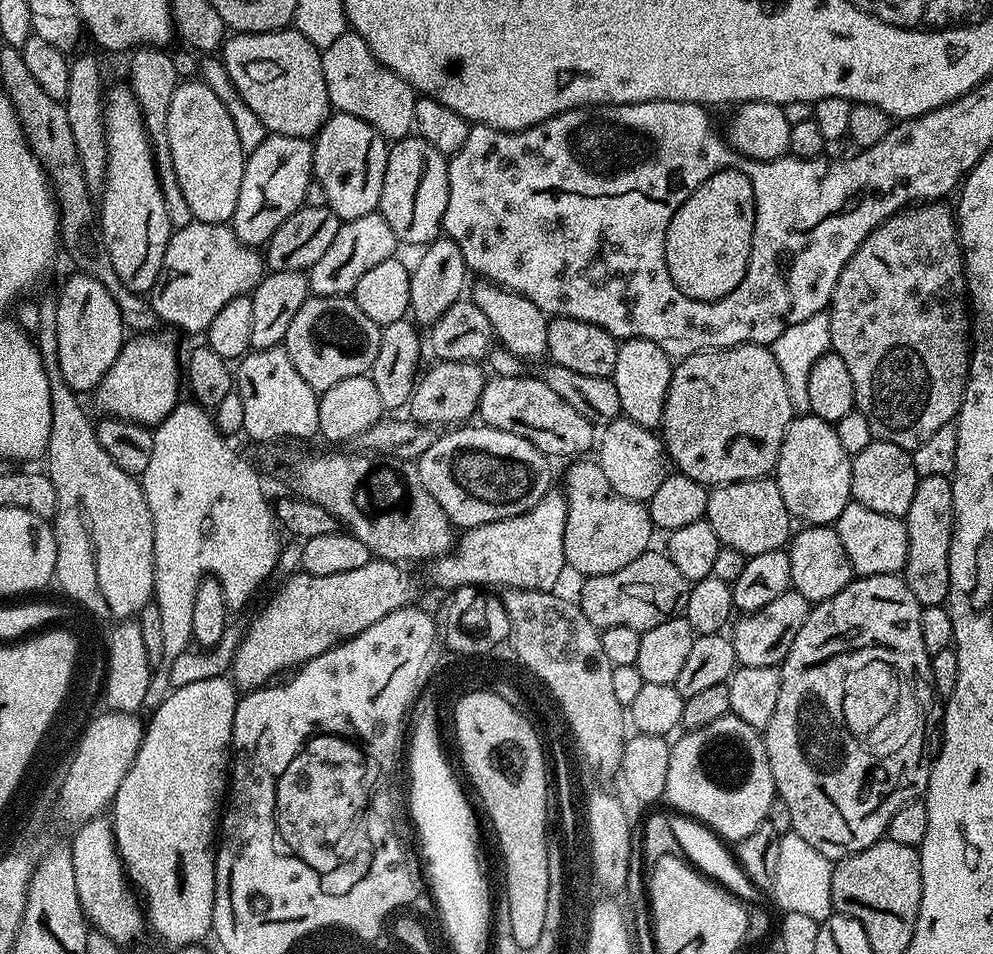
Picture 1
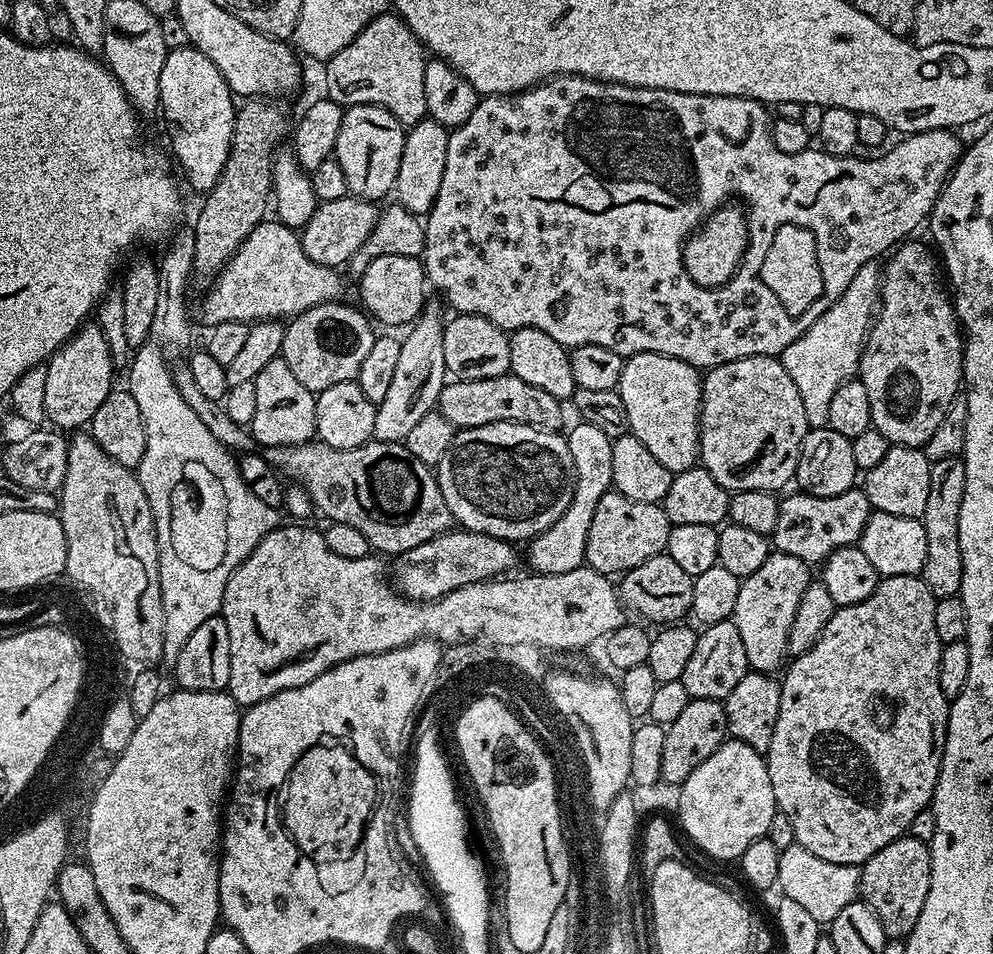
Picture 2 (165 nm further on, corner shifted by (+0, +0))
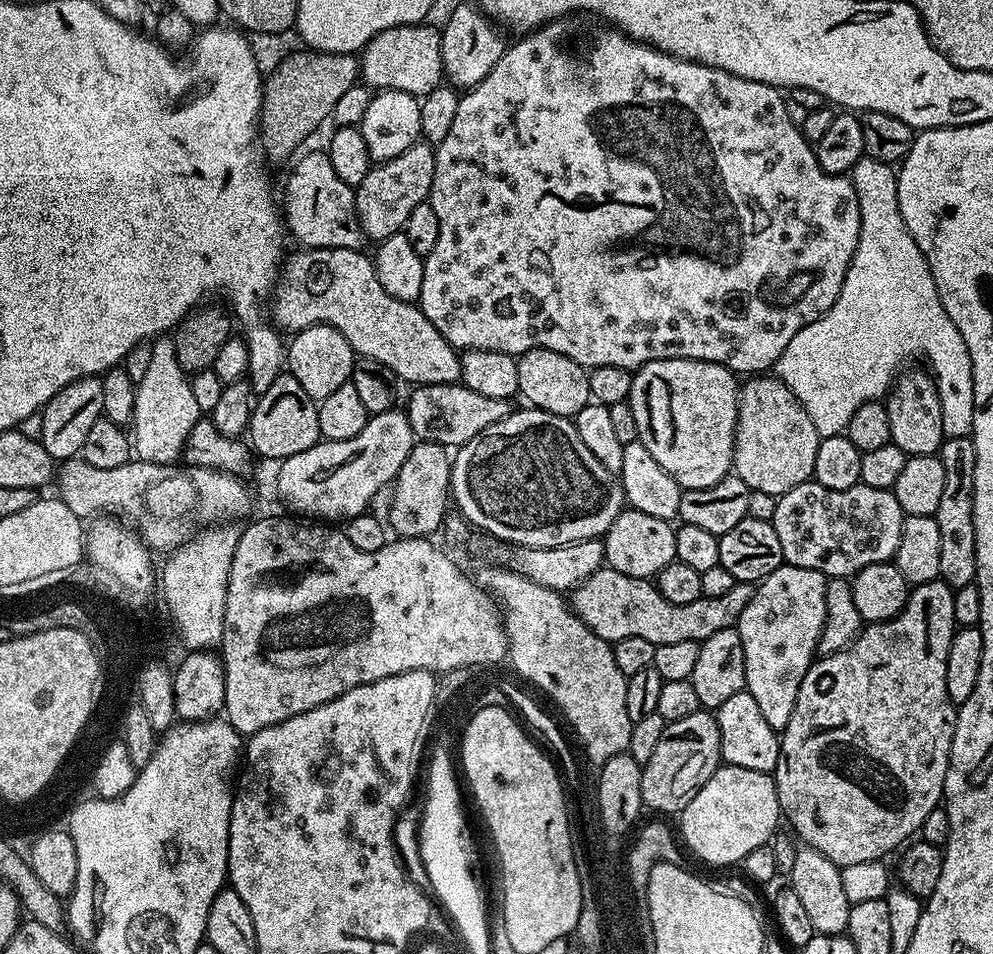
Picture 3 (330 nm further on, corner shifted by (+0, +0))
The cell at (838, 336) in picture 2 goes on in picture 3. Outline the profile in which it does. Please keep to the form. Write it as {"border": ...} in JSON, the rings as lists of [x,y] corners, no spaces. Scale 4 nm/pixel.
{"border":[[[866,155],[853,166],[850,179],[860,207],[860,237],[854,258],[846,270],[846,278],[834,306],[830,306],[822,318],[810,322],[810,326],[802,326],[802,330],[790,338],[790,346],[782,350],[774,369],[790,394],[798,398],[802,410],[810,414],[810,422],[814,422],[814,430],[821,438],[841,435],[847,429],[850,418],[854,418],[854,410],[858,410],[858,406],[885,395],[884,371],[888,364],[900,364],[915,356],[921,356],[929,364],[930,375],[936,382],[945,437],[972,435],[974,370],[970,350],[966,350],[966,342],[962,342],[958,326],[950,322],[950,314],[946,314],[946,306],[942,306],[942,298],[938,298],[930,266],[922,250],[918,250],[918,242],[914,242],[914,238],[910,238],[910,230],[906,230],[906,222],[898,210],[896,174],[897,169],[893,165]]]}

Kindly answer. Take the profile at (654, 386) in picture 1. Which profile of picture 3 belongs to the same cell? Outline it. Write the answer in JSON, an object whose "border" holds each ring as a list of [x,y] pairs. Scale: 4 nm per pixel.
{"border":[[[655,360],[632,372],[632,385],[626,403],[630,410],[634,410],[638,440],[646,446],[646,450],[650,450],[658,466],[662,466],[662,470],[666,470],[666,474],[680,484],[681,489],[702,490],[722,482],[722,478],[732,472],[740,389],[737,373],[714,362]]]}

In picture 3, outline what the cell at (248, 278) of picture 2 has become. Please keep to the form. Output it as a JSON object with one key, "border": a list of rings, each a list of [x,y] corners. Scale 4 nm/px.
{"border":[[[309,248],[300,250],[297,256],[289,255],[283,261],[270,297],[271,323],[285,333],[288,331],[288,334],[298,333],[315,324],[329,324],[337,328],[346,342],[350,342],[357,357],[390,366],[397,381],[409,380],[412,386],[457,383],[461,379],[461,353],[450,342],[446,342],[442,334],[438,334],[430,318],[426,318],[419,306],[390,298],[390,294],[382,290],[373,257],[366,253],[359,248]]]}

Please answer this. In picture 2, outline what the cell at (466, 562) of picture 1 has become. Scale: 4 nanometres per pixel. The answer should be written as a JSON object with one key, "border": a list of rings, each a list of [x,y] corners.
{"border":[[[576,422],[576,425],[570,428],[567,429],[566,439],[570,446],[570,458],[576,467],[576,488],[572,492],[572,501],[570,506],[566,506],[566,514],[562,514],[562,518],[558,518],[554,526],[539,532],[526,544],[528,564],[532,567],[529,569],[541,576],[566,574],[566,570],[585,567],[586,538],[590,534],[590,522],[594,522],[594,510],[598,510],[598,502],[602,502],[602,494],[612,488],[613,437],[602,434],[598,426],[590,426],[583,422]]]}

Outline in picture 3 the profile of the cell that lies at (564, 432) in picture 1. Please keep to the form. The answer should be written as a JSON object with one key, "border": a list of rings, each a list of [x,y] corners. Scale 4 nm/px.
{"border":[[[464,383],[455,384],[422,384],[411,389],[408,396],[406,413],[410,428],[416,440],[425,440],[435,444],[443,444],[449,450],[470,442],[474,434],[482,434],[486,426],[494,426],[494,422],[502,422],[514,411],[511,399],[488,398],[470,390]]]}

